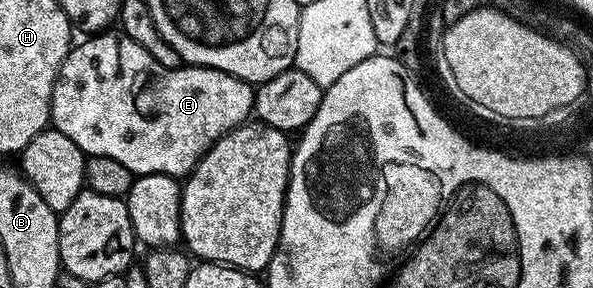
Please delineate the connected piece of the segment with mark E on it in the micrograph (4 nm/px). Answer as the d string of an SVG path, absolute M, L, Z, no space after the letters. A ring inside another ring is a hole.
M103 31L82 40L86 41L77 42L58 69L50 119L53 128L68 135L89 156L117 159L136 175L159 173L182 179L223 135L251 120L256 89L248 81L201 65L169 69L121 31Z

